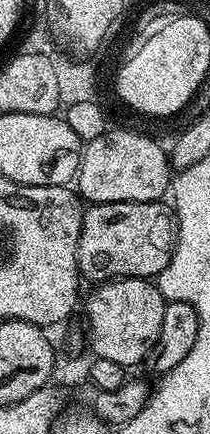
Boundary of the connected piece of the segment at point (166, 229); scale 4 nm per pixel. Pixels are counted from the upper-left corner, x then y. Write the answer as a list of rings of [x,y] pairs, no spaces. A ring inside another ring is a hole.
[[[164,201],[90,205],[81,216],[77,269],[92,284],[119,278],[152,279],[167,268],[176,244],[175,214]]]

